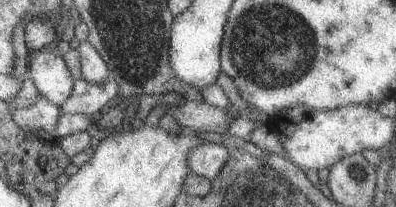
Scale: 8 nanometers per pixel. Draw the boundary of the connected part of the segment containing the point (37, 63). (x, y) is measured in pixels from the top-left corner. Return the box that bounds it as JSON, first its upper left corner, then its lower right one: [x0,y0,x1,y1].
[27,47,74,106]

